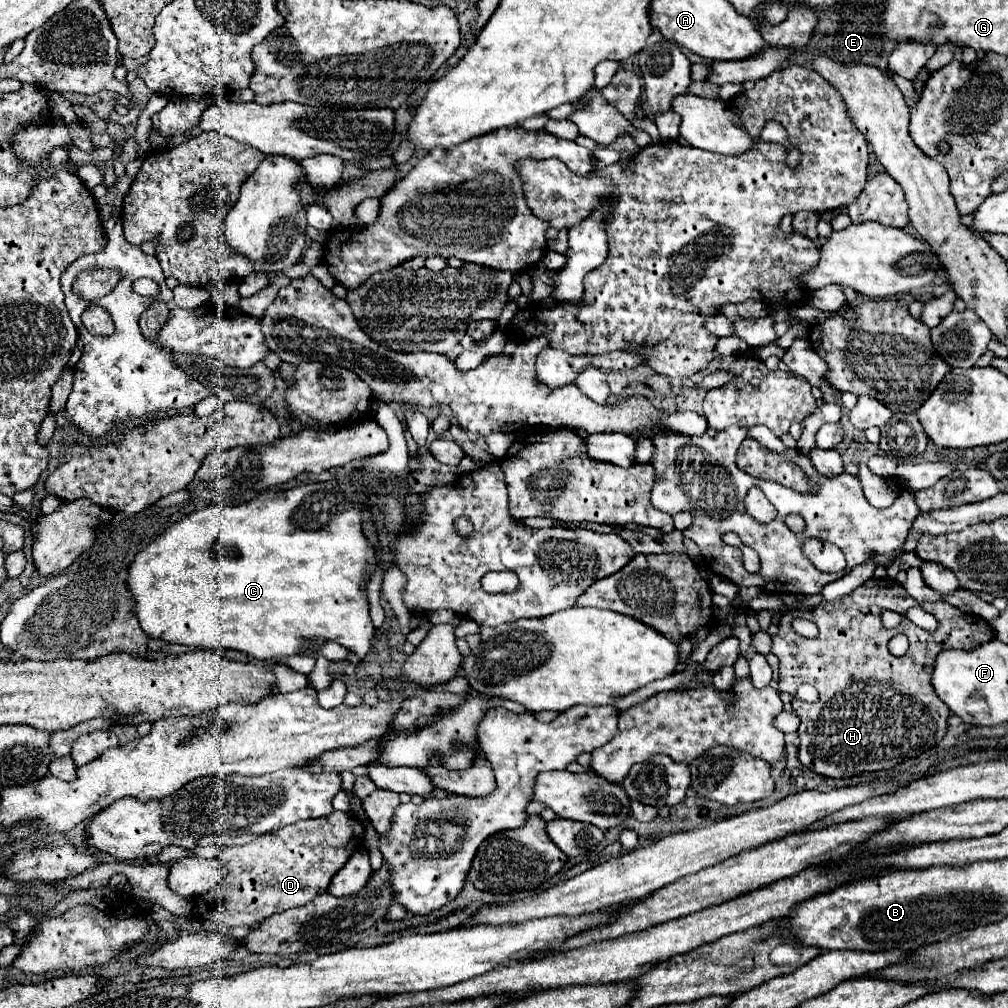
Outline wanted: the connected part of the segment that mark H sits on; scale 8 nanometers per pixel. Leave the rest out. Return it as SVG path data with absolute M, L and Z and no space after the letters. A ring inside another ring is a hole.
M869 579L861 587L857 587L853 593L841 597L839 601L833 603L821 603L817 605L811 613L807 611L787 611L781 615L779 623L779 633L773 637L773 653L779 657L779 689L795 695L797 687L801 683L811 683L819 691L819 701L817 703L805 703L793 697L793 709L801 719L799 725L799 761L825 775L825 777L853 777L859 773L869 773L869 771L881 771L881 769L891 769L905 759L917 757L931 747L935 747L947 733L947 719L949 719L949 707L937 697L933 685L931 685L931 675L933 675L933 663L937 659L937 653L947 651L947 649L965 649L973 651L979 645L995 639L995 633L991 625L977 617L977 615L965 615L957 607L949 605L947 601L931 601L931 603L921 603L923 611L935 615L939 621L939 627L935 633L929 633L915 623L911 623L907 617L903 617L901 625L895 629L883 629L881 625L881 611L891 609L901 615L905 615L911 607L919 605L911 595L907 595L905 587L899 585L897 581L889 579ZM795 617L803 617L813 621L819 627L819 635L815 639L807 639L791 629L791 621ZM897 633L907 635L909 639L909 649L903 657L895 657L889 653L889 641Z

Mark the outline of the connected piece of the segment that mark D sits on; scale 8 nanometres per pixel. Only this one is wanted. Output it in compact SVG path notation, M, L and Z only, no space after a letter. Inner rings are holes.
M333 811L327 817L305 819L305 821L287 825L275 833L257 837L251 843L241 845L241 847L225 847L219 859L227 865L227 877L219 885L215 885L215 889L205 893L203 899L217 903L217 907L221 909L221 917L223 917L221 923L227 927L253 925L265 919L267 915L273 915L273 913L279 913L291 907L307 905L315 895L319 895L319 891L327 891L331 877L339 871L339 867L343 867L343 861L355 849L361 847L361 835L363 835L361 823L355 817L349 817L349 821L345 817L349 817L349 813Z

